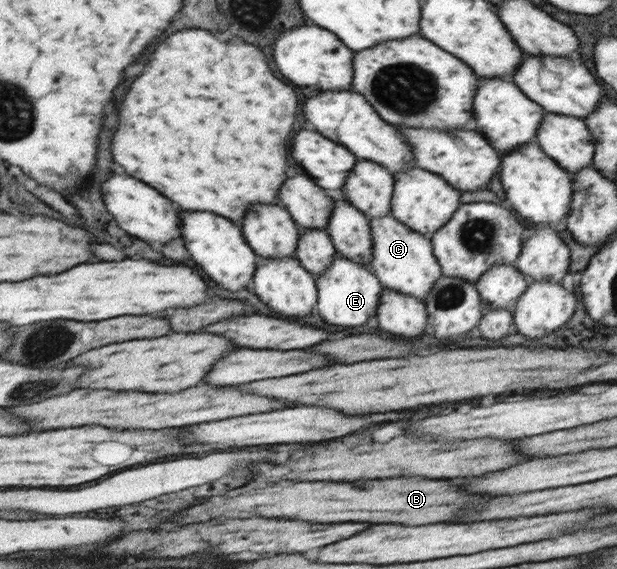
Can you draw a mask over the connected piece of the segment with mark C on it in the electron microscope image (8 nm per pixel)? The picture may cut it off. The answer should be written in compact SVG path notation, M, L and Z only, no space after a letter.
M391 213L381 218L370 218L370 227L373 228L374 258L369 268L379 277L383 288L402 292L419 300L426 298L443 275L430 238L415 232Z

